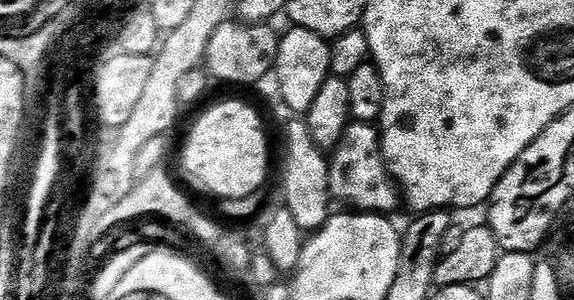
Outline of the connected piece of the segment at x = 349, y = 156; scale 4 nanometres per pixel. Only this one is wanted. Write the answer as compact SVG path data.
M353 121L344 131L343 142L331 155L328 179L333 199L341 198L357 211L388 216L402 206L400 188L384 162L381 131L371 122Z

